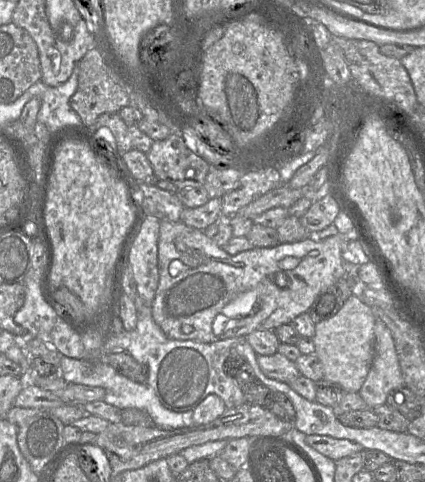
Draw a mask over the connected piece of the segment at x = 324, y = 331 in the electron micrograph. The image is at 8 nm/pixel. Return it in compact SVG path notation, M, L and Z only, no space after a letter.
M352 294L334 316L316 324L312 339L315 355L323 366L324 380L337 384L344 392L359 392L374 358L376 321L372 308Z

